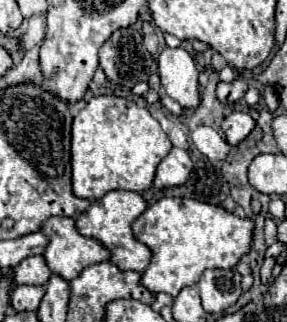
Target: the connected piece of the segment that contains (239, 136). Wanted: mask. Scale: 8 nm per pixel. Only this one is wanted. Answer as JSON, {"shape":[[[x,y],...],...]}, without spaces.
{"shape":[[[233,112],[233,114],[229,114],[223,120],[223,124],[221,124],[221,130],[225,132],[227,142],[231,146],[241,144],[249,136],[249,132],[253,128],[255,128],[255,120],[249,114],[245,114],[245,112]]]}

